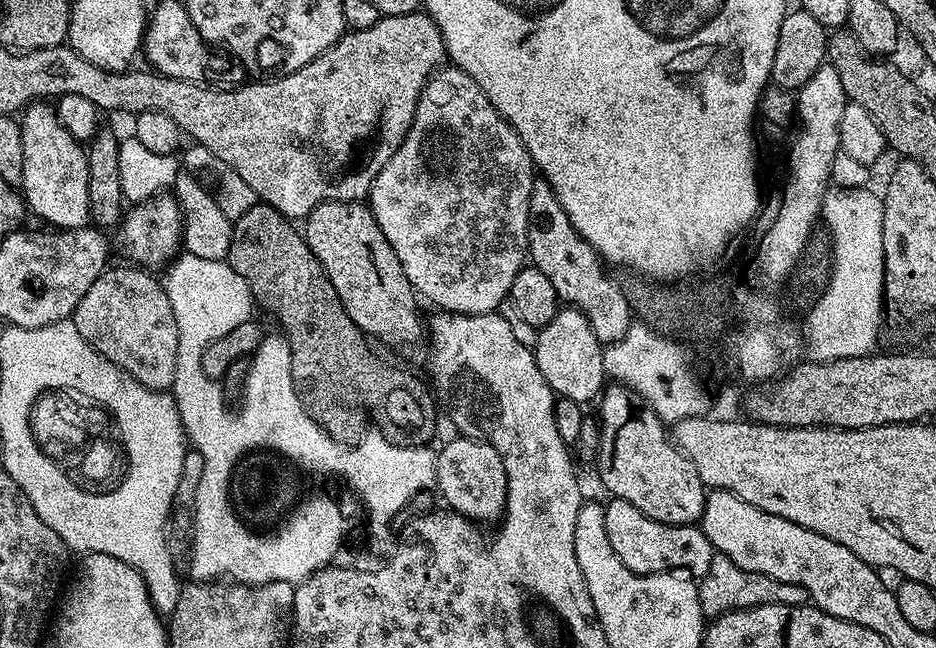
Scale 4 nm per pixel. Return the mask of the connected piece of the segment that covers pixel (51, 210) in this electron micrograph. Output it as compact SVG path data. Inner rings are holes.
M33 102L19 117L22 130L22 182L19 187L27 211L56 230L83 228L89 223L85 145L62 126L55 107Z

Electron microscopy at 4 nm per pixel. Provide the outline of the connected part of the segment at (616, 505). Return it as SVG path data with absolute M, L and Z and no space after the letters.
M615 498L609 501L604 504L606 534L610 534L614 554L618 554L618 558L622 558L630 570L643 576L655 576L669 572L671 568L685 568L697 578L705 576L710 570L714 549L701 528L691 524L654 522L654 518L646 518L642 510L630 506L630 502Z

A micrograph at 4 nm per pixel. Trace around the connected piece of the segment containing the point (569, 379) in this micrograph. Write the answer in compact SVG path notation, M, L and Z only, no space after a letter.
M561 307L560 311L554 314L554 318L550 318L547 326L537 331L534 351L538 370L542 370L542 378L546 378L557 397L588 406L592 399L593 403L603 393L606 387L604 348L595 337L586 314L577 307Z

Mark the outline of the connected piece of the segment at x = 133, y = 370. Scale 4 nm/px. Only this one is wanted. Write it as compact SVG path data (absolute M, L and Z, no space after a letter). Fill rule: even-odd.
M127 266L128 268L109 267L82 294L82 302L71 314L71 321L78 326L78 334L102 354L114 366L126 370L142 386L158 388L161 390L171 389L174 382L174 362L178 359L178 322L174 322L174 306L170 306L168 289L163 283L155 280L151 271L139 266Z

